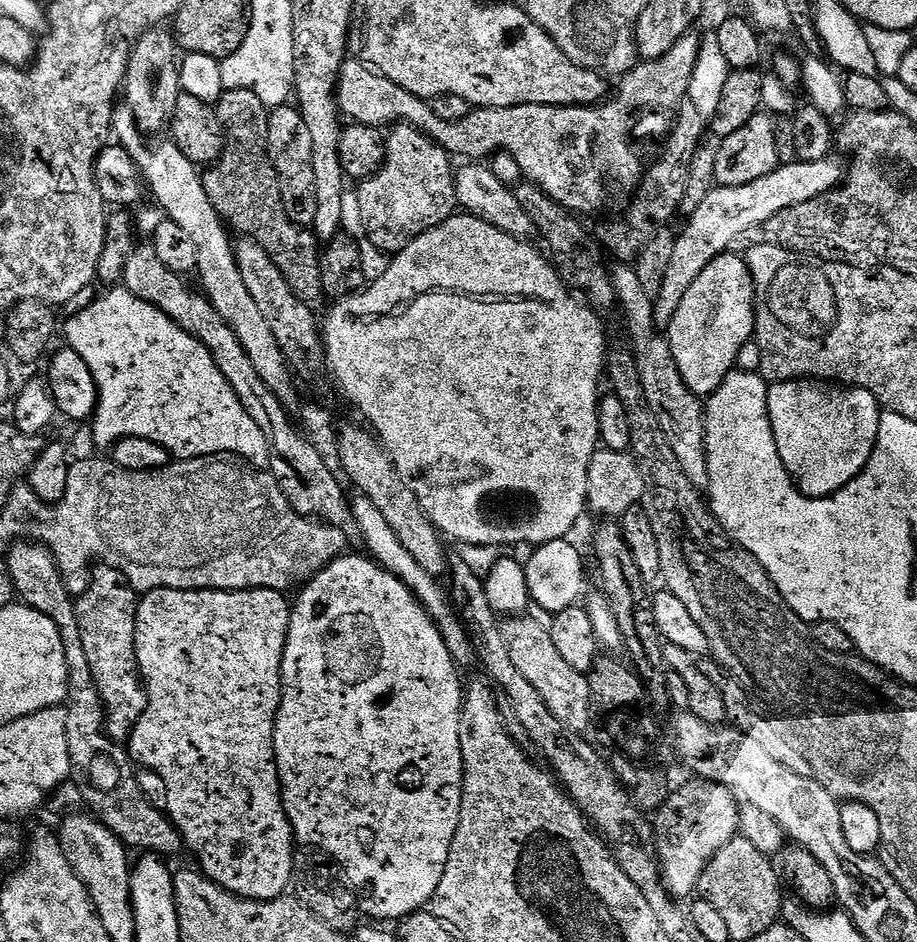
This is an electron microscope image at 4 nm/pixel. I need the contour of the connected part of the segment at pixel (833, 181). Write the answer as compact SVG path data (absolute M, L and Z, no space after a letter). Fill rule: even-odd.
M829 154L821 160L801 159L795 164L781 164L766 174L766 178L758 178L758 182L750 182L746 186L716 186L705 191L688 225L676 236L670 267L666 269L666 278L662 280L662 290L654 300L657 309L674 310L682 306L682 298L686 298L686 290L694 286L698 274L702 274L702 270L706 270L714 258L729 251L739 236L746 235L748 231L749 235L753 230L761 228L770 218L774 218L774 214L782 214L782 210L790 210L790 206L802 206L802 202L810 202L839 188L845 179L846 164Z

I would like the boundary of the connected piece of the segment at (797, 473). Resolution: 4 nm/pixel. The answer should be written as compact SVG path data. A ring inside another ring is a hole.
M815 379L782 380L768 390L768 417L786 470L803 496L833 496L868 464L878 438L882 409L870 394Z

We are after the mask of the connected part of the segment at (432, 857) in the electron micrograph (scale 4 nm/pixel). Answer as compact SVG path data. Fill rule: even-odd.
M345 554L345 555L343 555L343 556L341 556L341 557L339 557L339 558L337 558L337 559L335 559L335 560L333 560L333 561L332 561L332 563L331 563L331 564L327 564L327 565L326 565L326 567L324 567L324 569L323 569L323 570L321 570L321 571L320 571L320 573L318 573L318 574L317 574L317 575L316 575L316 576L315 576L315 577L314 577L314 578L313 578L313 580L310 580L310 581L308 581L308 583L307 583L307 584L305 584L305 585L303 585L303 587L301 587L301 588L300 588L300 589L299 589L299 592L298 592L298 595L300 595L300 597L298 597L298 598L297 598L297 600L294 600L294 603L293 603L293 604L292 604L292 605L291 605L291 609L292 609L292 621L291 621L291 622L290 622L290 626L289 626L289 627L288 627L288 641L287 641L287 642L286 642L286 646L285 646L285 647L284 647L284 657L283 657L283 658L282 658L282 670L281 670L281 671L280 671L280 683L281 683L281 685L282 685L282 688L283 688L283 691L281 691L281 694L280 694L280 709L279 709L279 710L278 710L278 714L277 714L277 715L276 715L276 725L275 725L275 726L274 726L274 754L275 754L275 755L276 755L276 765L277 765L277 766L278 766L278 774L279 774L279 775L280 775L280 797L281 797L281 798L282 798L282 799L284 799L284 809L285 809L285 810L286 810L286 814L287 814L287 815L288 815L288 821L290 821L290 823L292 823L292 834L293 834L293 837L294 837L294 840L295 840L295 843L296 843L296 844L297 844L297 845L300 845L300 844L305 844L305 846L306 846L306 847L308 847L308 848L321 848L321 850L322 850L322 851L324 851L324 852L325 852L325 854L326 854L326 855L328 855L328 856L333 856L333 858L334 858L334 859L336 859L336 860L337 860L337 862L338 862L338 863L340 863L340 864L341 864L341 866L342 866L342 867L344 867L344 872L345 872L345 874L346 874L346 875L348 875L348 877L346 877L346 880L347 880L347 883L348 883L348 884L349 884L349 885L351 885L351 887L352 887L352 888L353 888L353 889L356 889L356 890L361 890L361 889L360 889L360 888L364 888L364 892L365 892L365 894L366 894L366 895L368 895L368 896L369 896L369 898L370 898L370 899L372 899L372 900L373 900L373 902L374 902L374 903L376 903L376 904L384 904L384 916L385 916L385 918L386 918L386 919L388 919L388 920L393 920L393 922L399 922L399 921L401 921L401 920L403 920L403 919L404 919L404 917L405 917L405 916L411 916L411 915L412 915L412 913L414 913L414 912L418 912L418 911L421 911L421 909L423 909L423 908L424 908L424 907L425 907L425 905L427 905L427 904L428 904L428 903L429 903L429 901L431 901L431 898L432 898L432 895L433 895L433 894L434 894L434 890L438 890L438 882L442 882L442 874L443 874L443 873L444 873L444 871L445 871L445 870L446 870L446 862L447 862L447 861L448 861L448 859L449 859L449 858L450 858L450 846L451 846L451 845L452 845L452 843L453 843L453 842L454 842L454 834L455 834L455 833L456 833L456 831L457 831L457 830L458 830L458 818L459 818L459 817L460 817L460 807L461 807L461 806L462 806L462 786L463 786L463 785L464 785L464 763L463 763L463 762L462 762L462 746L461 746L461 745L460 745L460 713L461 713L461 711L462 711L462 709L463 709L463 707L464 707L464 694L465 694L465 689L464 689L464 688L463 688L463 687L462 687L462 680L461 680L461 684L460 684L460 676L459 676L459 674L458 674L458 673L456 673L456 668L458 668L458 661L456 661L456 659L455 659L455 658L454 658L454 657L452 657L452 654L451 654L451 653L450 653L450 652L449 652L449 650L448 650L448 649L447 649L447 648L446 648L446 642L444 642L444 641L443 641L443 638L442 638L442 634L440 634L440 633L439 633L439 630L438 630L438 629L437 629L437 628L436 628L436 624L435 624L435 622L434 622L434 621L432 621L432 620L431 620L431 618L430 618L430 617L429 617L429 616L428 616L428 614L427 614L427 611L426 611L426 609L425 609L425 608L424 608L424 607L423 607L423 605L421 605L421 604L420 604L420 603L419 603L419 601L417 601L417 600L416 600L416 596L415 596L415 594L414 594L414 593L413 593L413 592L412 592L412 590L411 590L411 587L409 587L409 585L408 585L408 584L407 584L407 583L405 583L405 581L404 581L404 580L403 580L403 579L401 579L401 577L400 577L400 580L399 580L399 578L398 578L398 577L396 577L396 576L395 576L395 574L394 574L394 573L392 573L392 572L387 572L387 570L386 570L386 569L384 569L384 568L379 568L379 566L378 566L378 565L376 565L376 564L375 564L375 562L374 562L374 561L372 561L372 560L367 560L367 558L366 558L366 557L364 557L364 556L351 556L351 554Z

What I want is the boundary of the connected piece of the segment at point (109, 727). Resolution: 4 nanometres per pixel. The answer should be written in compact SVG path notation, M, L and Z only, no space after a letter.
M107 566L97 567L93 571L89 588L76 600L78 630L82 634L82 650L86 650L86 658L90 662L90 674L94 674L94 686L98 690L100 700L104 703L102 728L108 739L113 742L127 741L148 705L148 689L144 687L140 675L140 667L136 657L136 643L134 642L137 603L138 593L136 589L125 580L118 569Z

